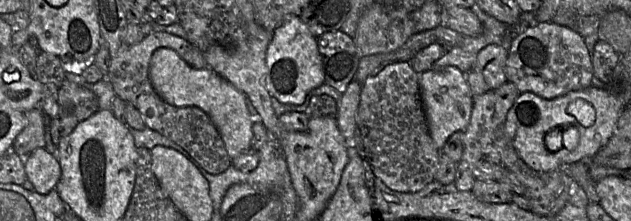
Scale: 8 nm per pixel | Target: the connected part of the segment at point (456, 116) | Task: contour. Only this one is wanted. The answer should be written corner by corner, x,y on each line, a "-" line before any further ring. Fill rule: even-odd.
457,67
431,68
419,77
422,103
435,146
441,151
447,139
468,126
473,108
473,94
466,74

